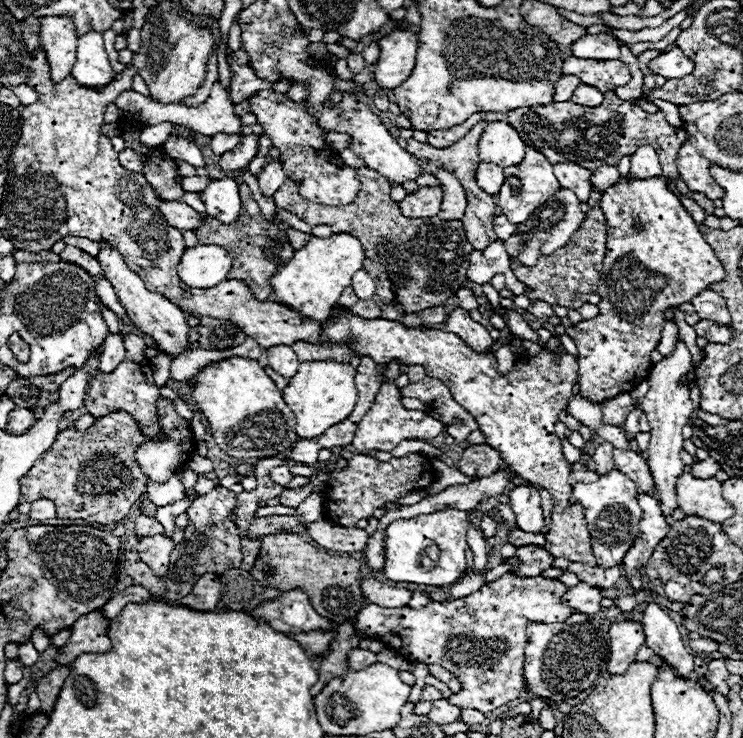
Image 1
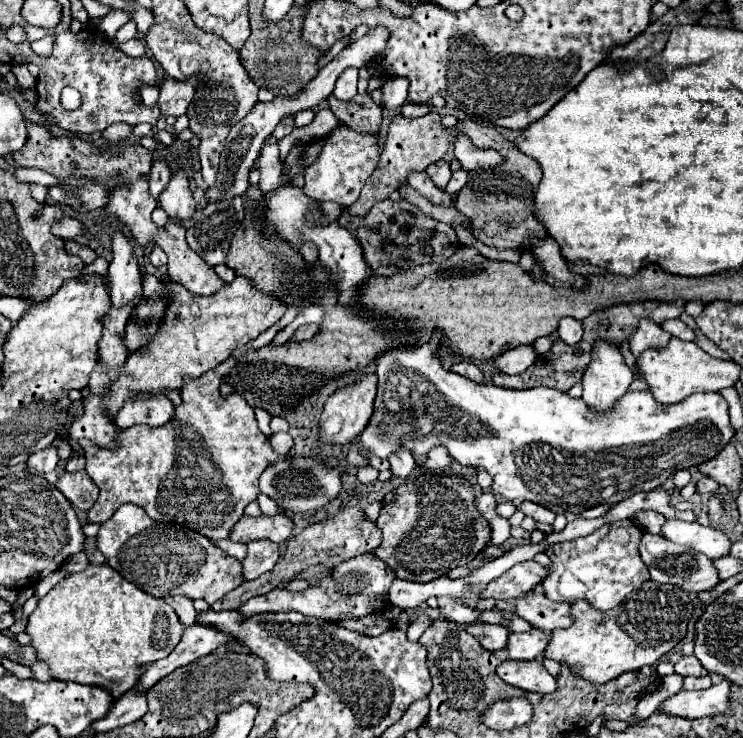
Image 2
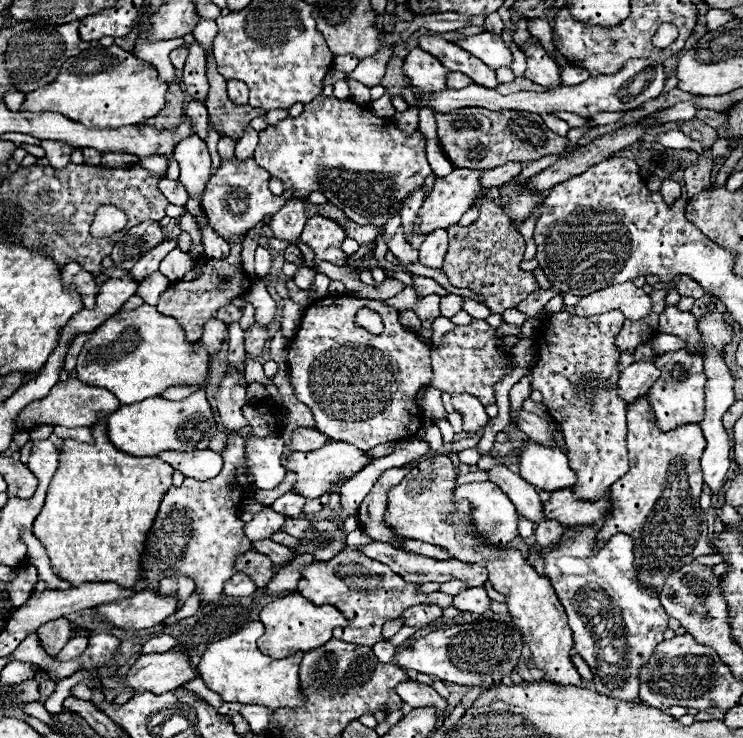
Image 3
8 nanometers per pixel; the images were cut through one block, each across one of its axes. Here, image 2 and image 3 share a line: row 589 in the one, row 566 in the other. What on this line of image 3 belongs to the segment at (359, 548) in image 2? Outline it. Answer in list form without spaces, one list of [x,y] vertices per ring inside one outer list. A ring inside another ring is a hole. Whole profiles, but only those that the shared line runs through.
[[[246,552],[244,556],[238,556],[236,562],[236,570],[238,572],[248,572],[248,576],[254,578],[254,582],[262,588],[268,586],[272,582],[272,578],[276,576],[274,572],[274,564],[268,556],[258,554],[258,552]]]

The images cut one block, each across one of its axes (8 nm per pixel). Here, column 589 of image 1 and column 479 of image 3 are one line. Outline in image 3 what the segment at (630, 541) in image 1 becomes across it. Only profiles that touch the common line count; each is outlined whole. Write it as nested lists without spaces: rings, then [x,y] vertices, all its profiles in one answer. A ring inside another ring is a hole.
[[[472,482],[456,488],[458,498],[468,498],[478,530],[490,544],[506,546],[518,534],[518,512],[494,482]]]

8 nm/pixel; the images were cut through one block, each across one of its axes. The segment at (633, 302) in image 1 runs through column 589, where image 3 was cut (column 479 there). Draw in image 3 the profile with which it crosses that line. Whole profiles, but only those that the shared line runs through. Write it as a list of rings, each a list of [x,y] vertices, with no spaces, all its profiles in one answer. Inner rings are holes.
[[[474,320],[468,326],[456,326],[448,336],[444,336],[438,348],[432,348],[432,380],[428,386],[450,394],[468,392],[482,404],[492,404],[496,402],[492,386],[508,372],[508,368],[510,356],[500,352],[496,330],[484,320]]]

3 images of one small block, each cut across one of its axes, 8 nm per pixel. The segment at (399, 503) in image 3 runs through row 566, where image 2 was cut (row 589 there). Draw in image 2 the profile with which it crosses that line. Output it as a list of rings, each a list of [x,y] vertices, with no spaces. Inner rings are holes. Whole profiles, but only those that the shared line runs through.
[[[534,560],[520,562],[512,566],[504,576],[492,580],[488,588],[484,590],[484,598],[496,598],[496,600],[516,600],[522,594],[530,592],[536,584],[540,584],[548,576],[548,568],[540,566]]]

